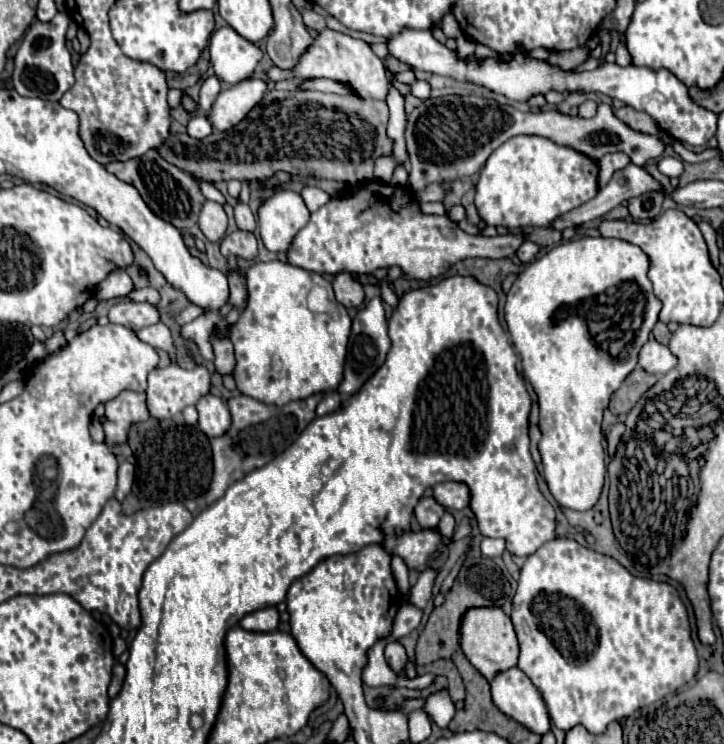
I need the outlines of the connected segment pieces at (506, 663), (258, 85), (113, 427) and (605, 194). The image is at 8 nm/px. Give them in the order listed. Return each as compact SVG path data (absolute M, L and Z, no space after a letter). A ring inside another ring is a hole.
M473 608L461 620L461 648L469 662L491 682L499 672L517 666L519 642L513 624L501 608Z
M249 78L223 90L213 104L209 122L217 130L233 128L245 118L245 114L249 114L249 110L265 96L265 92L267 82L261 78Z
M123 390L117 398L113 398L105 404L105 416L107 416L107 422L103 424L105 442L107 444L127 442L129 426L149 418L145 394L133 392L133 390Z
M629 164L625 170L615 172L611 182L605 188L601 188L599 194L593 200L589 200L587 204L579 206L573 212L569 212L569 214L561 216L559 220L555 220L553 228L555 230L565 230L565 228L569 228L573 224L585 224L585 222L589 222L593 218L601 218L609 210L619 206L623 200L641 196L645 192L661 192L661 194L665 194L663 184L659 180L655 180L645 168Z

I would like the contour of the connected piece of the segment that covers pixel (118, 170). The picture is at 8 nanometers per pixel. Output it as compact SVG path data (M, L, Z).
M149 150L141 158L131 158L127 162L111 162L105 168L111 174L115 174L119 180L135 186L141 198L145 200L145 204L151 208L151 212L163 218L165 222L171 222L179 230L189 230L197 224L197 216L201 212L201 206L205 204L205 196L201 194L201 188L189 174L177 170L177 166L163 160L155 150Z

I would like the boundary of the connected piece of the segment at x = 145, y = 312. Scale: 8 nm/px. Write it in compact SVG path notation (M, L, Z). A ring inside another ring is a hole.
M121 300L109 310L109 320L113 324L121 324L129 330L141 330L145 326L159 322L159 312L153 304L147 302L131 302Z

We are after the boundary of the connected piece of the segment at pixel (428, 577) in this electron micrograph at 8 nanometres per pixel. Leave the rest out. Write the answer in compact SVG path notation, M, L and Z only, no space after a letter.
M427 568L427 570L419 576L419 580L417 580L417 584L413 586L411 596L409 596L409 598L411 598L411 604L415 604L415 606L419 606L419 608L425 608L425 604L429 602L431 594L433 594L433 584L435 584L437 574L439 574L439 570Z

